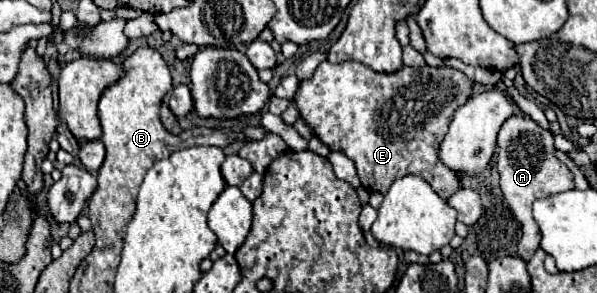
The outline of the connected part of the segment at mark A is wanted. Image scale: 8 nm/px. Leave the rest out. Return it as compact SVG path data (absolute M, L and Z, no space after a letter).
M523 115L509 117L497 137L497 171L501 177L501 191L507 199L511 211L523 225L523 239L517 245L517 255L523 261L529 261L539 247L541 235L537 233L537 223L531 215L531 205L539 197L547 197L549 193L561 193L573 189L573 173L571 169L553 155L553 135L541 129L533 119Z

